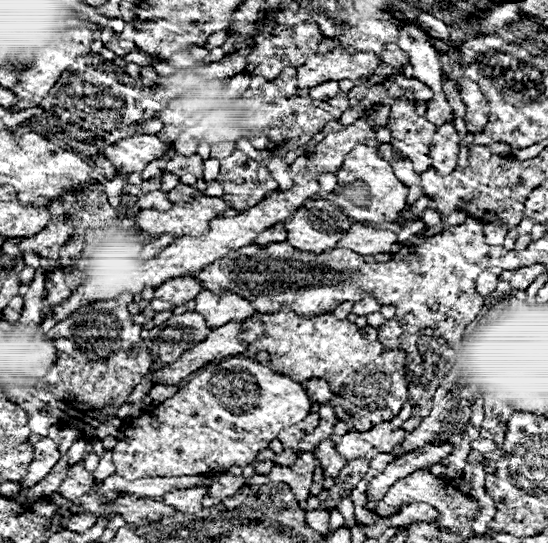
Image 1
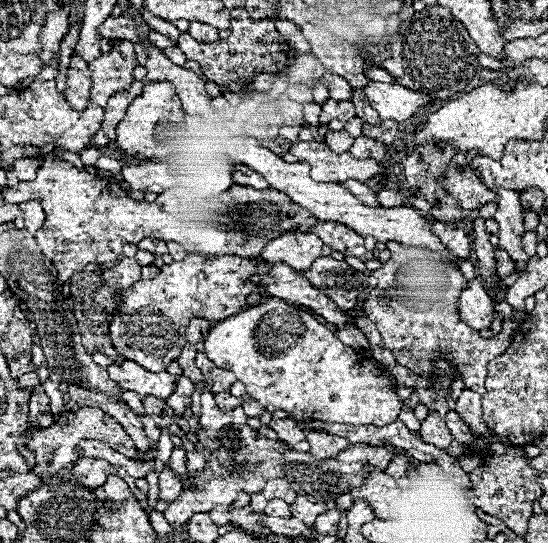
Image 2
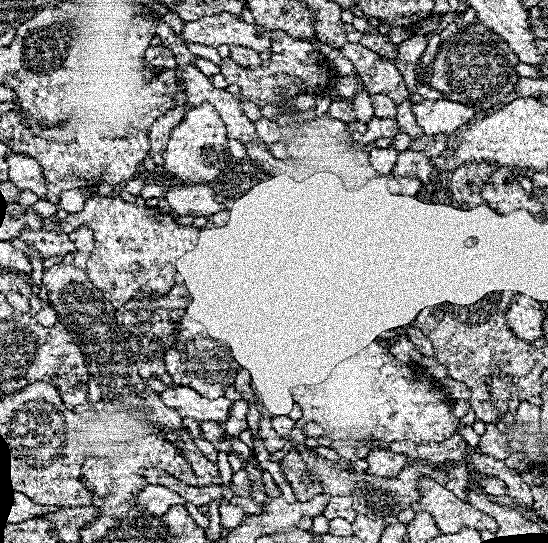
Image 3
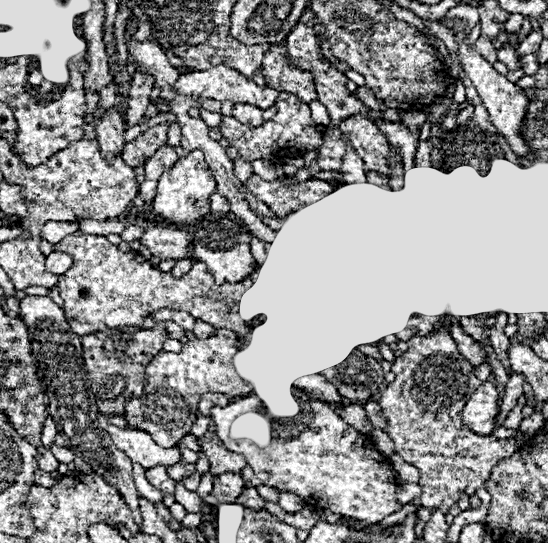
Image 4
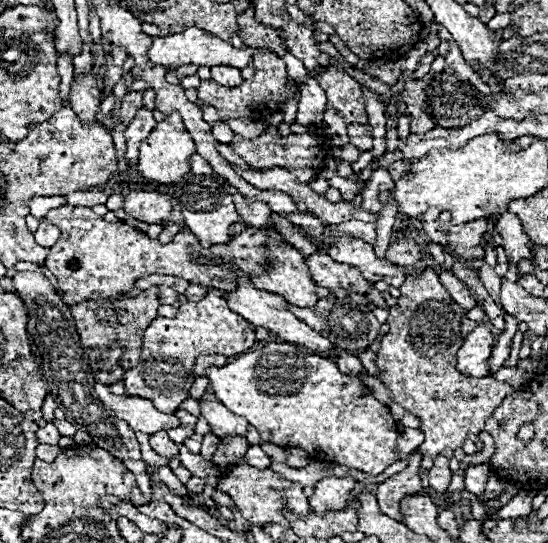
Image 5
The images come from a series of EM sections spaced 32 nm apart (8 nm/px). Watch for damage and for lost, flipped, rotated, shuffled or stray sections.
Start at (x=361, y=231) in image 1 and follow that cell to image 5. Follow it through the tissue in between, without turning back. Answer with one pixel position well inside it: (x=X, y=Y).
(x=147, y=207)

